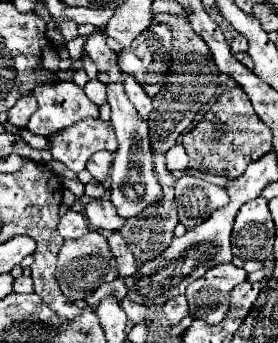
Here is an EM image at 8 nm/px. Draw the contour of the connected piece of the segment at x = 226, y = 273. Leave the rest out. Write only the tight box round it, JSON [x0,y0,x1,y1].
[187,264,247,324]

